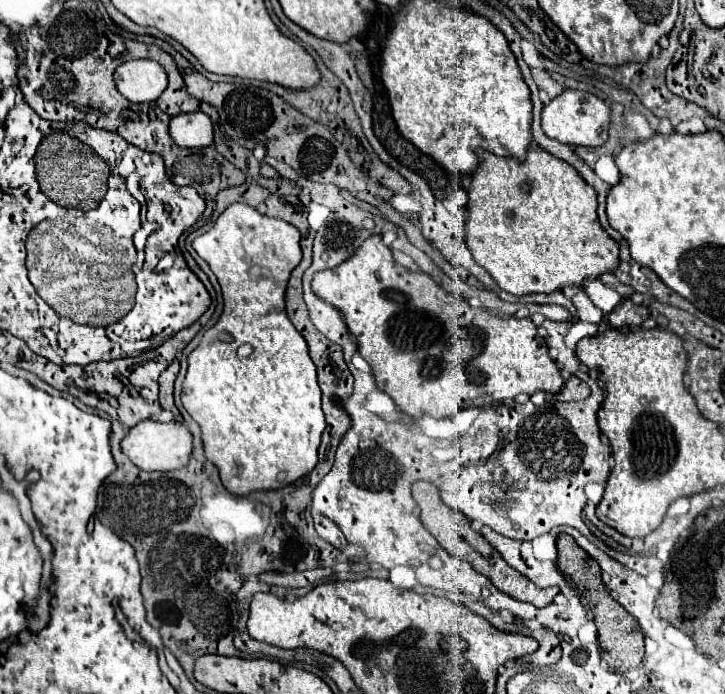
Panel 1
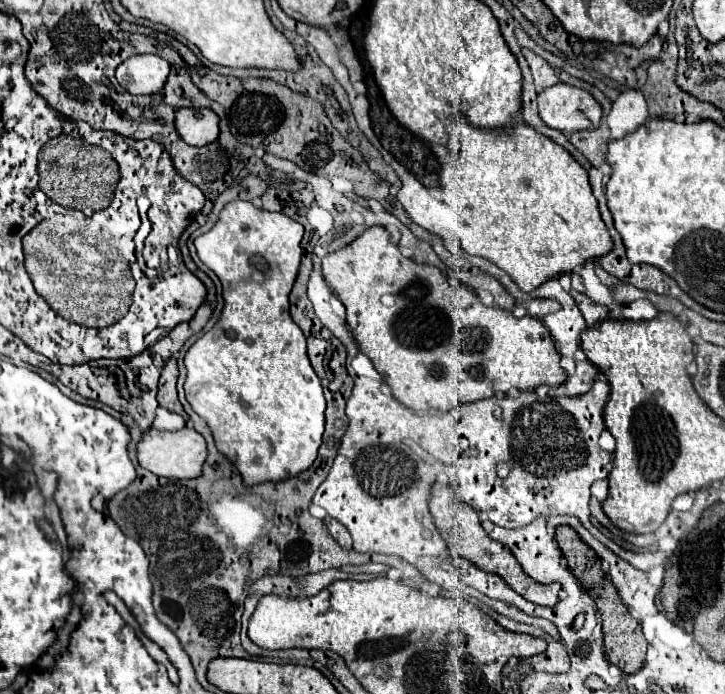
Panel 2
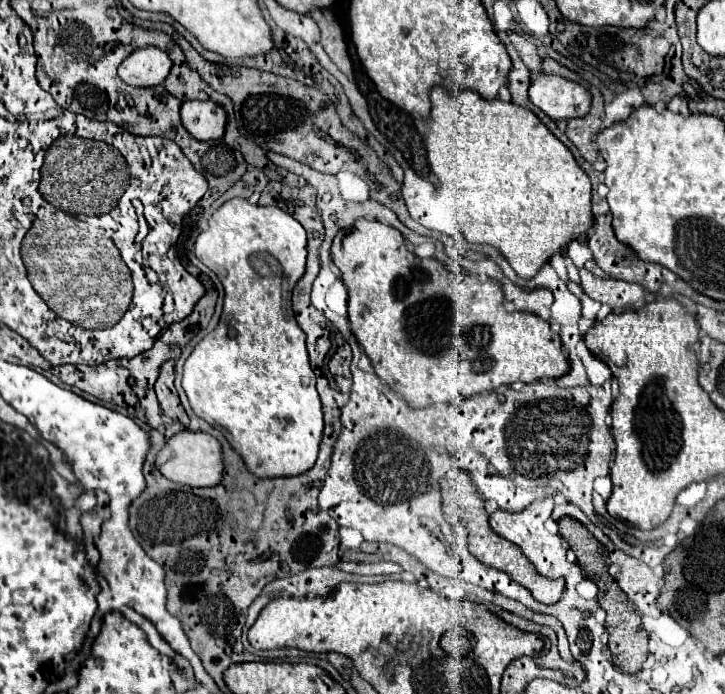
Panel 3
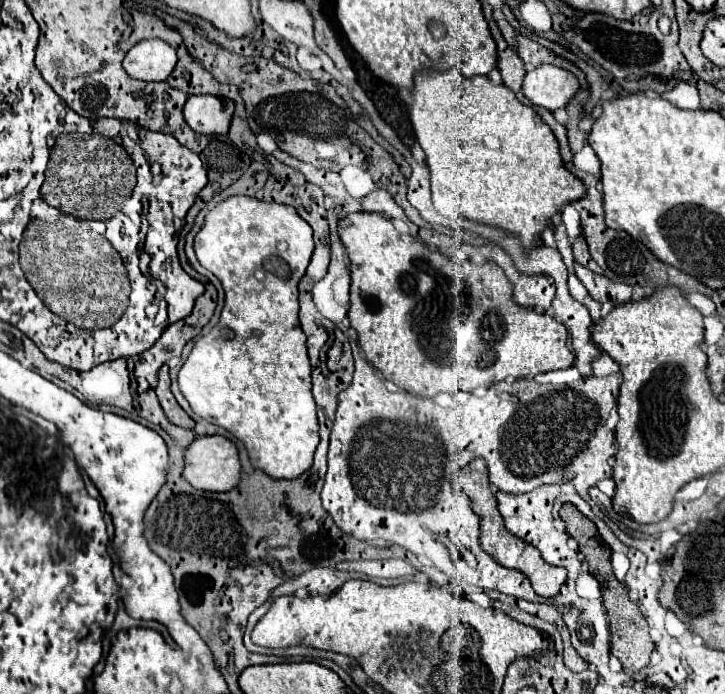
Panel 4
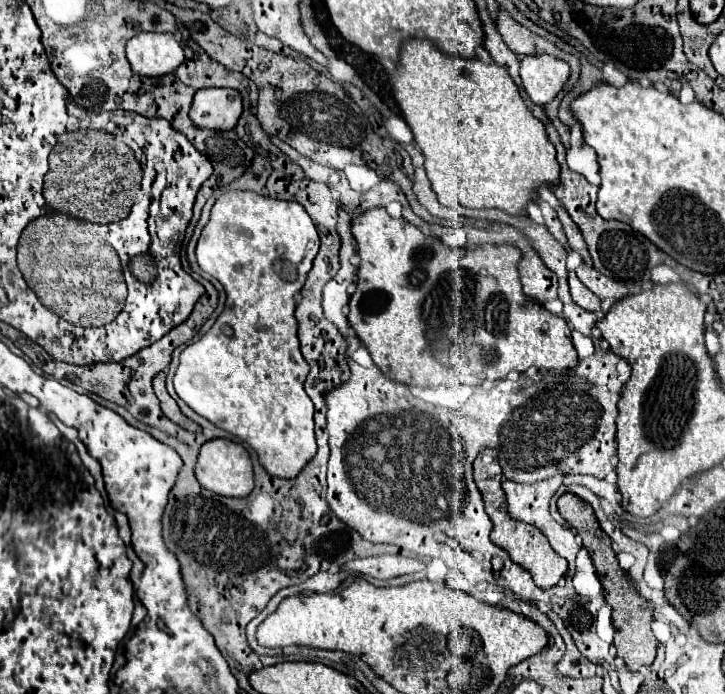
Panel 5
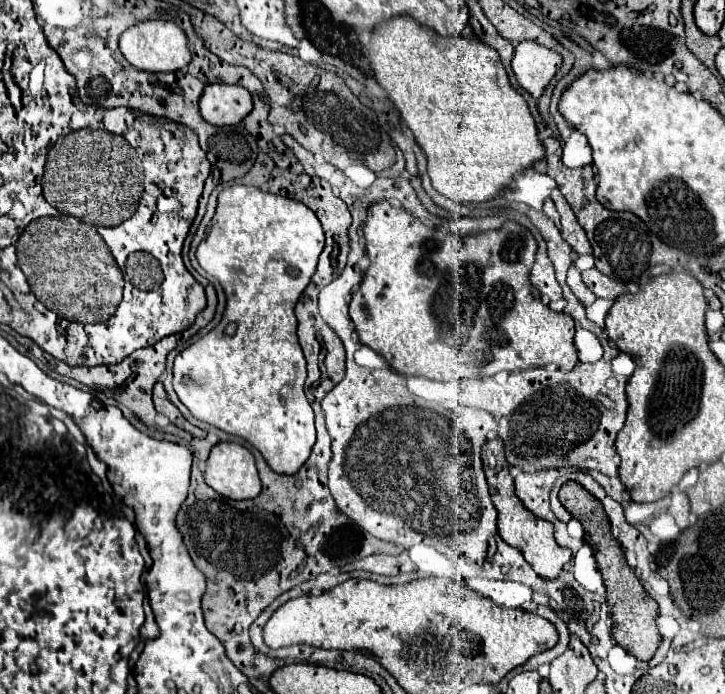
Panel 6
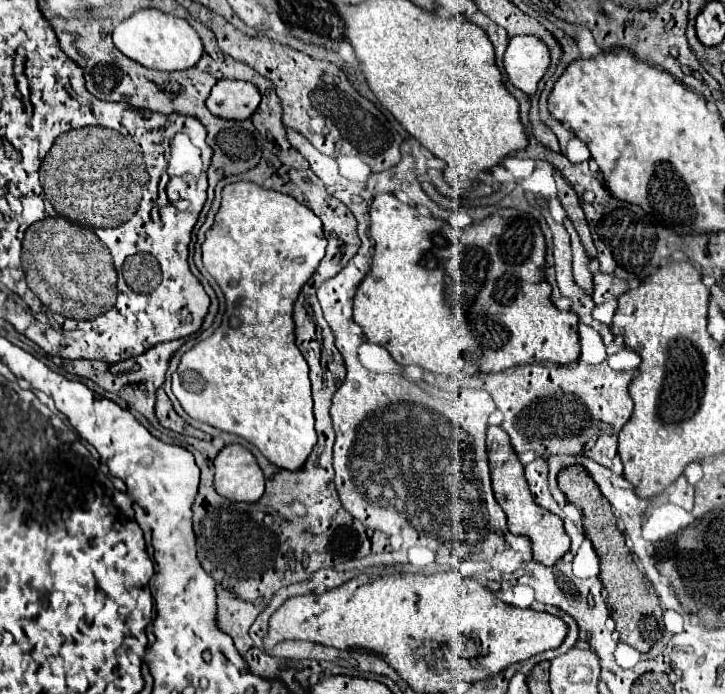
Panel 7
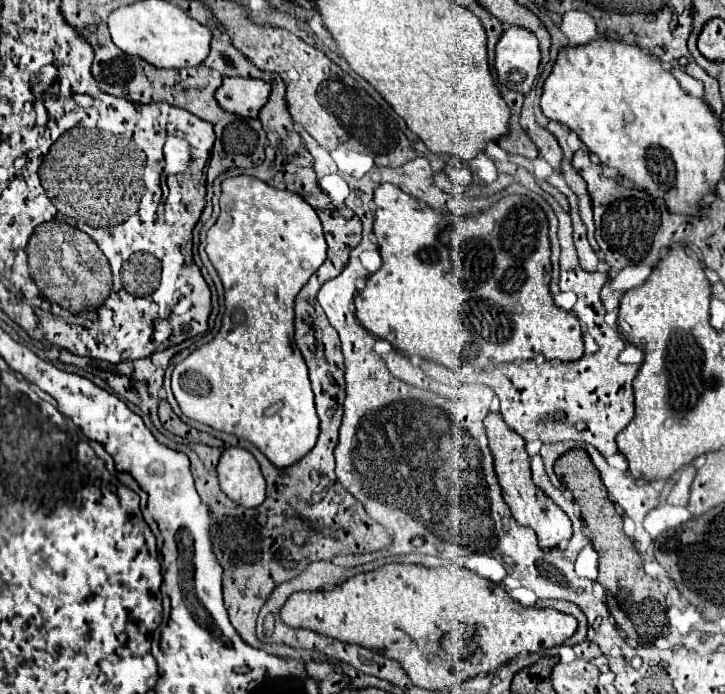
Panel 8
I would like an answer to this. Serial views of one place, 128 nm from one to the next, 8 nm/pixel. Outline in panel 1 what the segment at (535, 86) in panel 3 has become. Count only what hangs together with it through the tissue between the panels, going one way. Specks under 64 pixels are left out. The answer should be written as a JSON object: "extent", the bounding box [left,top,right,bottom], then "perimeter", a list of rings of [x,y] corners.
{"extent":[542,90,610,146],"perimeter":[[[564,90],[560,96],[552,98],[542,108],[542,130],[548,138],[554,138],[562,144],[570,146],[598,146],[608,140],[608,124],[610,124],[610,108],[604,100],[596,98],[590,92]]]}

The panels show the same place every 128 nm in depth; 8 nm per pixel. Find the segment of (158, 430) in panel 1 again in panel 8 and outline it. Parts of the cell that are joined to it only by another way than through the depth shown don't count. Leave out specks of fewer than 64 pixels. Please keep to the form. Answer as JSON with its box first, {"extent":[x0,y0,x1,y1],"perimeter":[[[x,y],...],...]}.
{"extent":[218,448,266,508],"perimeter":[[[228,448],[218,462],[222,492],[246,508],[256,508],[266,498],[266,482],[256,458],[244,448]]]}

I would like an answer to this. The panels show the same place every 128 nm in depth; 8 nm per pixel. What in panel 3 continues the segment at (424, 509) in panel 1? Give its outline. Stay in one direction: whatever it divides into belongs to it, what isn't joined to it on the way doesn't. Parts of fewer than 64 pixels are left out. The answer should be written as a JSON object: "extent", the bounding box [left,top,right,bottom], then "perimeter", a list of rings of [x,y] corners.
{"extent":[440,470,564,604],"perimeter":[[[458,470],[458,474],[448,480],[448,478],[442,478],[440,480],[440,486],[442,486],[442,496],[444,496],[444,512],[446,512],[446,518],[454,524],[456,520],[462,520],[462,524],[466,526],[468,530],[468,548],[470,552],[482,560],[486,566],[492,566],[492,568],[498,568],[502,572],[506,572],[512,580],[516,580],[518,584],[522,584],[524,588],[528,588],[532,592],[532,596],[536,600],[540,600],[542,604],[556,604],[562,590],[564,590],[564,580],[548,580],[546,576],[538,574],[534,564],[530,564],[526,560],[526,556],[520,552],[520,548],[516,548],[512,542],[508,542],[506,538],[498,536],[492,528],[490,528],[490,520],[488,520],[488,512],[484,508],[484,500],[482,496],[478,496],[478,490],[474,488],[474,482],[470,480],[470,474],[466,470]]]}

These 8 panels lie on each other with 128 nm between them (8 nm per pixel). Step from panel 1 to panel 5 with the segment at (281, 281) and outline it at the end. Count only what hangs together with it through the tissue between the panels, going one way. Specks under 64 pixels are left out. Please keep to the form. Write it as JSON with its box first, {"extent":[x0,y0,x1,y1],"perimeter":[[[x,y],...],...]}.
{"extent":[174,190,320,478],"perimeter":[[[228,190],[224,192],[212,206],[212,214],[210,214],[210,222],[204,226],[202,230],[202,236],[198,240],[198,246],[196,246],[196,258],[198,258],[198,264],[204,272],[212,274],[226,290],[226,308],[224,312],[218,316],[218,320],[214,322],[214,326],[196,342],[188,344],[182,354],[180,354],[180,364],[178,364],[178,370],[174,374],[174,390],[176,394],[200,416],[204,416],[206,420],[210,420],[214,426],[246,440],[260,456],[260,462],[262,466],[272,474],[272,476],[278,476],[278,478],[296,478],[298,472],[304,468],[304,464],[316,454],[316,438],[314,438],[314,406],[312,406],[312,400],[306,396],[304,392],[304,380],[308,376],[308,364],[304,360],[304,356],[300,354],[300,344],[298,344],[298,336],[296,336],[296,318],[294,318],[294,296],[302,290],[304,282],[306,282],[306,276],[308,272],[312,270],[312,262],[318,254],[318,246],[320,246],[320,236],[316,232],[316,226],[314,222],[310,220],[308,212],[302,208],[302,204],[298,202],[286,202],[286,200],[276,200],[276,198],[270,198],[270,196],[262,196],[262,194],[254,194],[254,192],[248,192],[248,190]]]}

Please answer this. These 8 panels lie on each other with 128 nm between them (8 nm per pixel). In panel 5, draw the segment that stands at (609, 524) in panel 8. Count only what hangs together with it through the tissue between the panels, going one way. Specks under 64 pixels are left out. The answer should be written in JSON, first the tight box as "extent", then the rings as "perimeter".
{"extent":[558,492,658,670],"perimeter":[[[566,492],[566,494],[562,494],[558,498],[558,510],[566,518],[566,522],[572,528],[576,528],[576,532],[582,536],[584,548],[590,552],[590,558],[592,558],[592,562],[596,566],[596,574],[598,574],[598,578],[602,582],[606,602],[612,606],[612,622],[614,622],[614,628],[616,628],[614,646],[618,650],[618,656],[624,660],[624,664],[630,670],[638,670],[642,666],[652,664],[652,660],[656,656],[656,648],[658,648],[658,642],[656,642],[654,632],[650,628],[652,606],[650,606],[650,602],[646,598],[642,598],[638,594],[634,582],[620,568],[618,558],[616,558],[616,552],[610,546],[612,540],[610,540],[610,536],[606,536],[606,532],[602,532],[596,516],[594,516],[592,506],[588,502],[584,502],[582,498],[574,496],[572,492]]]}

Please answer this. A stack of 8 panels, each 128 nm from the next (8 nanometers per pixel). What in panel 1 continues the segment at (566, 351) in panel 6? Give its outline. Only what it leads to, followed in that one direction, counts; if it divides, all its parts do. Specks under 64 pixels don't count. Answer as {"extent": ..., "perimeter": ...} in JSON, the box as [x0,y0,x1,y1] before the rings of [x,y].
{"extent":[312,234,564,418],"perimeter":[[[376,234],[364,240],[350,260],[316,272],[312,290],[344,314],[348,330],[358,340],[358,352],[374,372],[376,386],[412,418],[422,418],[426,414],[446,418],[456,414],[458,408],[488,406],[492,400],[502,402],[522,392],[534,394],[536,390],[558,394],[564,386],[564,378],[548,354],[540,328],[530,318],[496,316],[486,308],[470,306],[464,298],[446,292],[430,274],[410,272],[408,268],[398,266],[392,250],[384,246],[382,238]]]}

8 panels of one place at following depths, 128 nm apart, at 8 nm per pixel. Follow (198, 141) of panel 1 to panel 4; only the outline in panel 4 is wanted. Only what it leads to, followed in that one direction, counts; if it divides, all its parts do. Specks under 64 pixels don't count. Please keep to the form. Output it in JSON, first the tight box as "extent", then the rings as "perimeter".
{"extent":[184,96,234,134],"perimeter":[[[188,96],[184,118],[198,134],[228,134],[234,114],[234,102],[220,96]]]}

